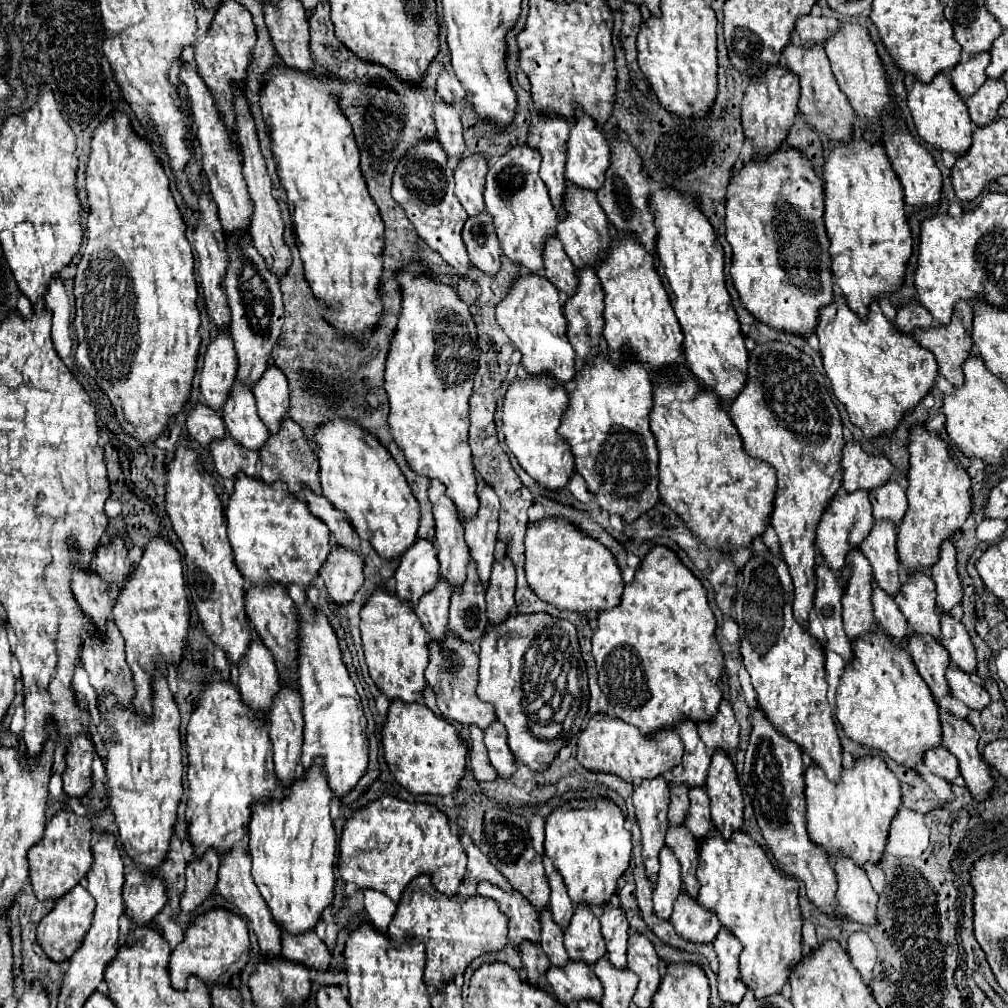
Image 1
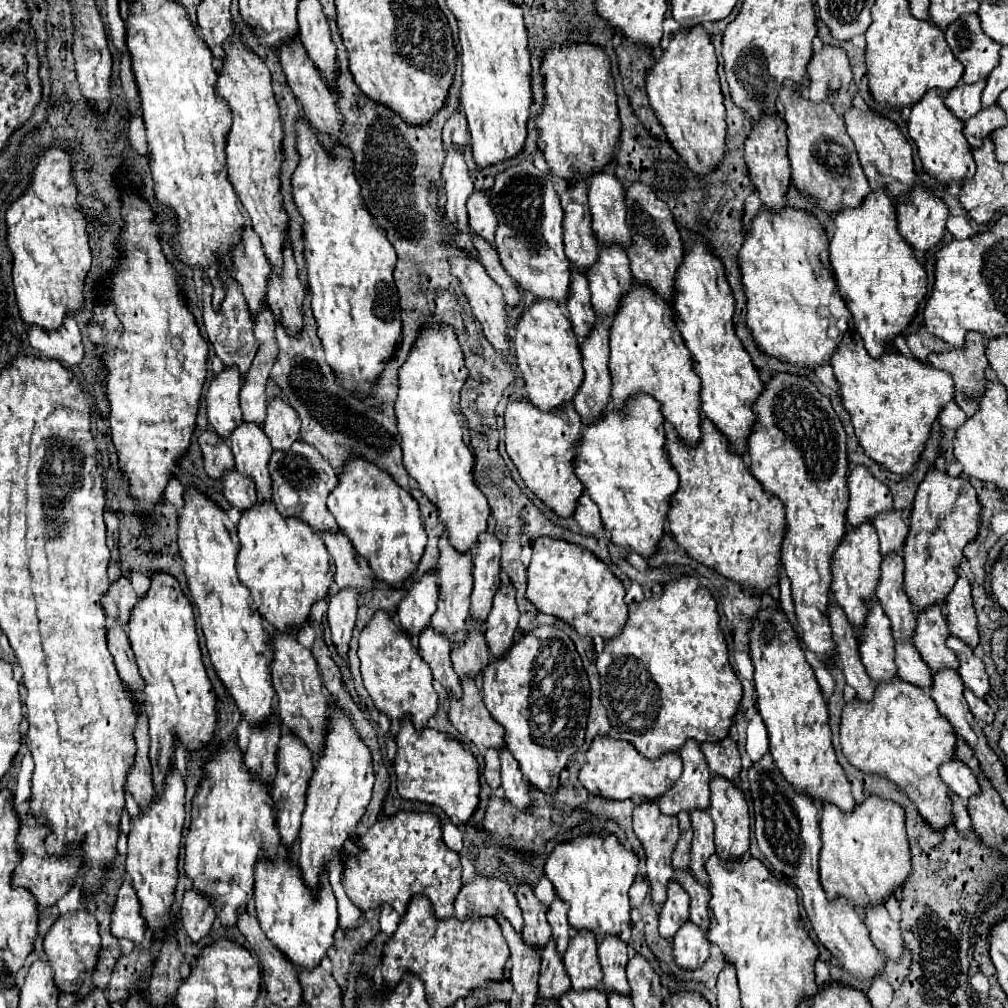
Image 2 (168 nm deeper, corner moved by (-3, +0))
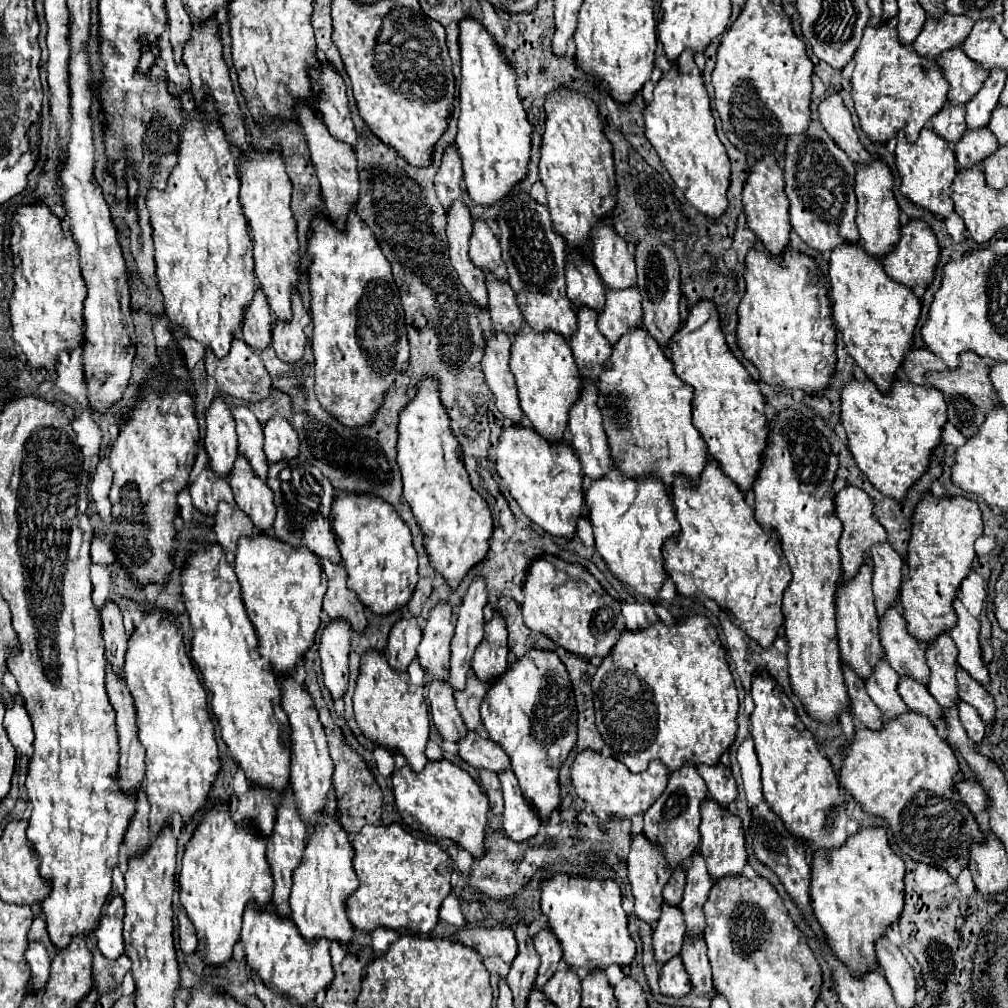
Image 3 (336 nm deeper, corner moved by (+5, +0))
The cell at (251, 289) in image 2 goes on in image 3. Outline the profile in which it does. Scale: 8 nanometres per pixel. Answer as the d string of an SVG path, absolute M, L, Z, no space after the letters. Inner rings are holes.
M260 286L254 290L254 298L244 308L244 324L242 324L242 340L254 348L254 352L262 352L270 344L270 330L274 324L274 316L268 306L268 298Z

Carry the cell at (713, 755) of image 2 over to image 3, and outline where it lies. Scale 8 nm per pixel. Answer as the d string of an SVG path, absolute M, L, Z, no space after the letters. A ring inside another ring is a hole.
M722 762L714 766L698 764L698 772L708 786L710 798L720 802L722 806L728 806L736 798L736 780L732 776L730 766L724 766Z

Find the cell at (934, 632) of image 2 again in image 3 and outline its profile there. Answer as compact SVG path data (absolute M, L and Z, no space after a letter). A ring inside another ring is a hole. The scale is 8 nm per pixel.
M948 632L938 634L934 642L926 648L926 664L930 668L928 690L936 702L946 708L958 704L956 694L956 646Z

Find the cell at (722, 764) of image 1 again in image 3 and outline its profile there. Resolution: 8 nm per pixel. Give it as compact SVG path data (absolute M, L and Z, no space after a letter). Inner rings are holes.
M712 798L702 800L700 812L702 812L700 850L702 850L704 858L706 858L710 874L714 874L716 880L722 878L722 876L728 876L728 874L742 874L742 868L744 868L744 864L748 860L746 846L744 846L742 820L738 816L734 816L728 808L724 808L718 802L714 802Z

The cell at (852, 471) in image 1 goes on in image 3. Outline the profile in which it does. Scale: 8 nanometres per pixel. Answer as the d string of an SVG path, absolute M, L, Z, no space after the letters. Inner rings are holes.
M852 484L844 486L836 494L834 504L836 504L836 514L844 524L844 532L842 532L842 538L840 538L840 554L842 554L842 578L846 580L846 578L852 578L858 572L858 566L866 560L870 546L886 540L886 530L874 516L872 498L864 490L860 490L858 486L852 486Z

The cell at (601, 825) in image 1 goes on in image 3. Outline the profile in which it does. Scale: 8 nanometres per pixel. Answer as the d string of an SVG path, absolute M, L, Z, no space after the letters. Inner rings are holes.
M554 874L540 884L540 908L548 916L548 926L564 950L564 962L580 974L594 968L608 968L618 962L628 966L636 954L636 944L628 932L628 914L620 902L616 880L598 880L570 874Z

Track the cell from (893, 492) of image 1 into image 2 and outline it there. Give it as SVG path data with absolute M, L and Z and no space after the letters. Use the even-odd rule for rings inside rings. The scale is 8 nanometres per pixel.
M892 510L892 512L884 512L884 516L878 516L878 520L872 522L876 528L876 534L880 538L880 554L888 556L892 552L902 552L906 534L908 534L908 526L902 520L902 514Z

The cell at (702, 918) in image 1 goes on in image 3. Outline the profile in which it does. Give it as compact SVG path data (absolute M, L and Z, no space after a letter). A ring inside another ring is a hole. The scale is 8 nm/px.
M676 954L674 958L670 958L660 972L660 992L666 996L684 996L692 990L692 982L690 976L686 972L686 966L680 958L680 954Z

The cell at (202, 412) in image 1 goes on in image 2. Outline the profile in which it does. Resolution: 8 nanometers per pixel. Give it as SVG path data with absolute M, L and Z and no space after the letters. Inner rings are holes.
M206 430L198 438L202 454L204 454L204 470L212 480L222 480L224 472L234 470L234 456L228 444L214 434L212 430Z

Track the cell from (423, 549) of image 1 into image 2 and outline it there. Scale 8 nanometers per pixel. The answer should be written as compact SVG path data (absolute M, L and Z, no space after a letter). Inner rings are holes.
M426 572L420 582L412 584L412 590L398 606L400 626L410 638L416 638L430 624L430 618L436 612L436 600L436 572Z

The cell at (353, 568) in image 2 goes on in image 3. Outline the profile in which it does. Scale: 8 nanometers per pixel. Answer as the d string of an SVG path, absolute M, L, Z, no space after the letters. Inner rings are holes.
M322 558L320 564L328 578L328 590L324 594L324 610L328 612L330 618L344 616L354 626L354 630L360 632L368 622L366 606L360 602L358 594L346 586L348 574L346 574L344 566L334 564L326 558Z

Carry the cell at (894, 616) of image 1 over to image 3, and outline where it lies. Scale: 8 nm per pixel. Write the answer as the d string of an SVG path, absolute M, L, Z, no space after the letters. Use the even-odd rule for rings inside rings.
M900 676L898 694L902 696L902 700L906 702L906 706L910 710L914 710L918 714L924 714L934 724L940 724L942 706L934 700L934 696L928 692L928 688L924 684L920 684L918 680L914 682L914 678L910 678L910 676Z

